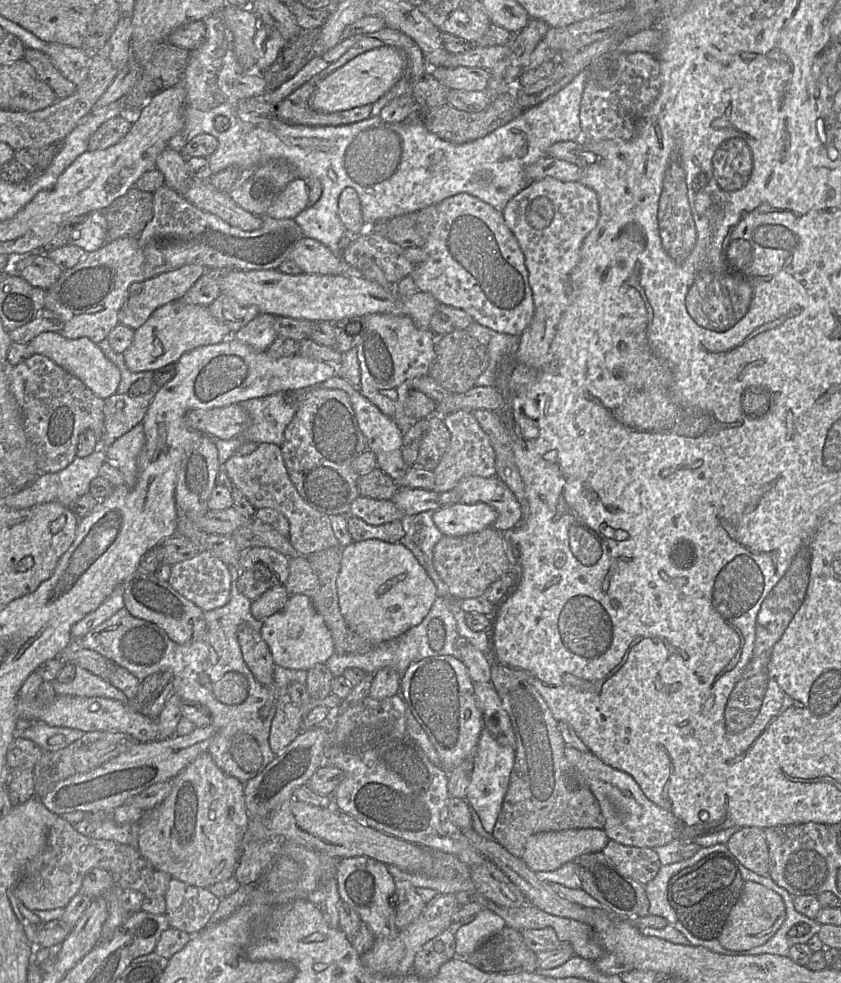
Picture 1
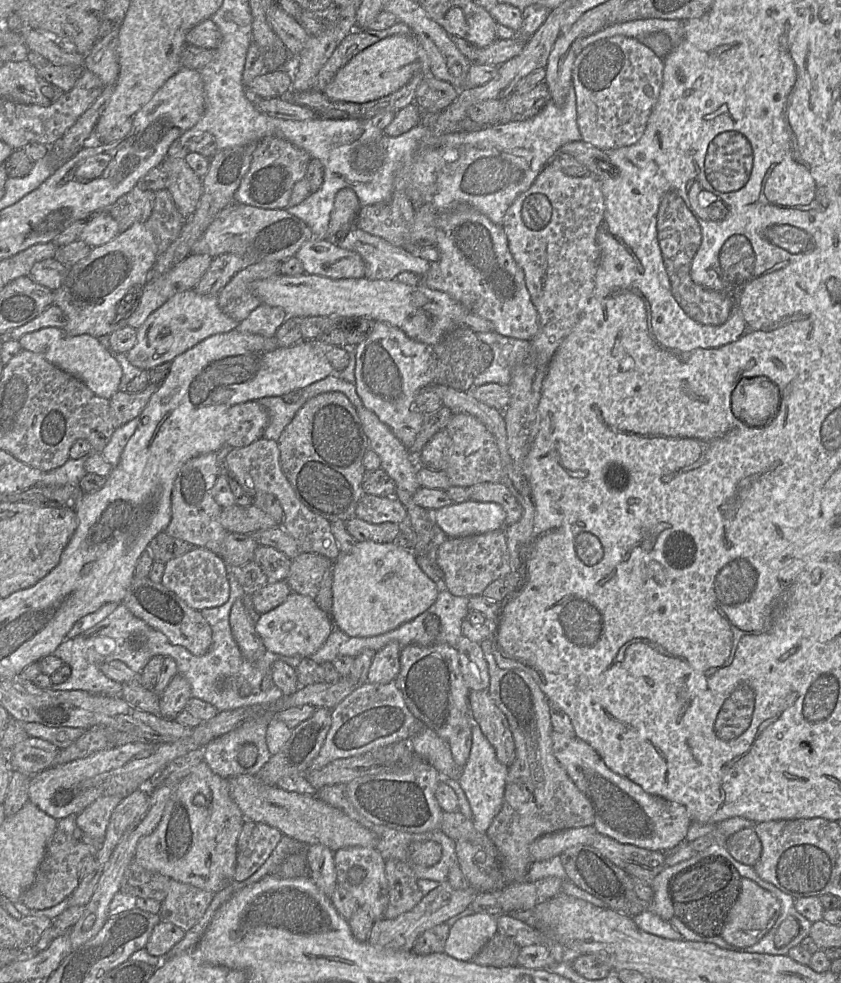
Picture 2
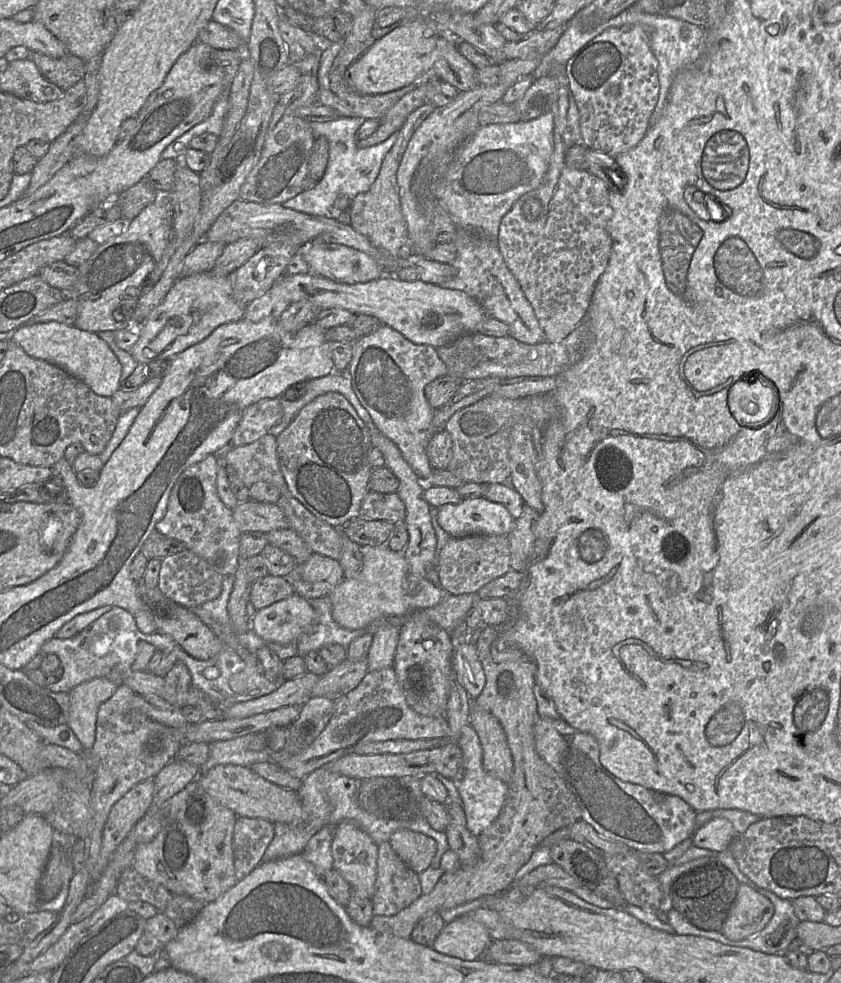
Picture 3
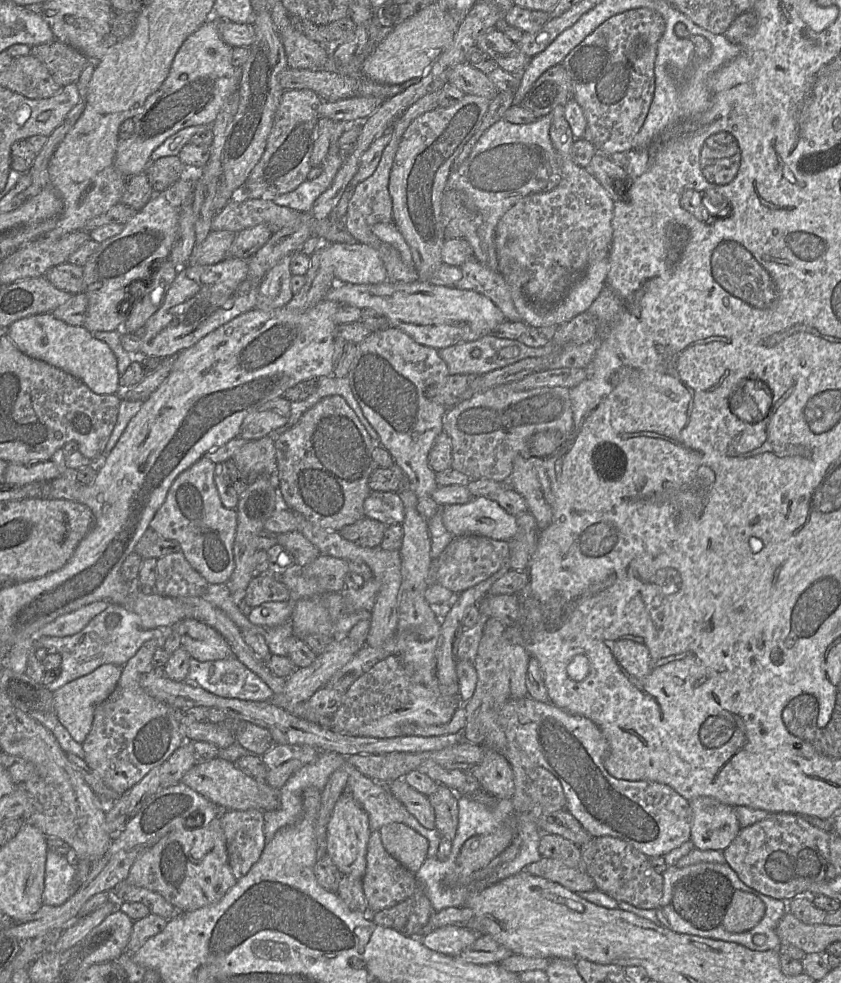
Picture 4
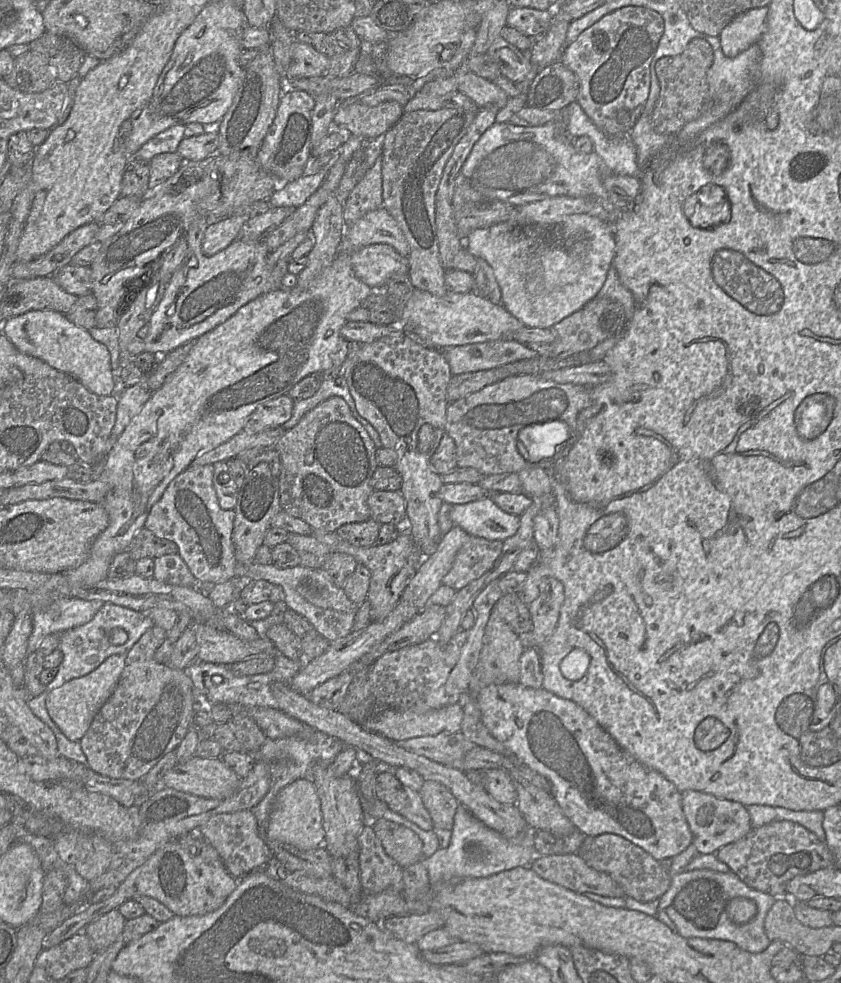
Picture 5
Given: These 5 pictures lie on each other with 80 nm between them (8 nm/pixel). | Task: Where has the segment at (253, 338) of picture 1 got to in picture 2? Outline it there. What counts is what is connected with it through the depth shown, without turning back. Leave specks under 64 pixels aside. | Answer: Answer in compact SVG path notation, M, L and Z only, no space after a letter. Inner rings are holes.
M261 303L238 324L236 329L241 333L271 338L276 335L277 330L286 319L287 314L282 308Z

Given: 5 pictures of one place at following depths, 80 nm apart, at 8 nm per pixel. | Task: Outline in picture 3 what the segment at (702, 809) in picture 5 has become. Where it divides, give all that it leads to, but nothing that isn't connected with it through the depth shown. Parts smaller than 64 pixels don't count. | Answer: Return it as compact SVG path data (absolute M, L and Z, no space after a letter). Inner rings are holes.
M722 817L714 818L695 830L692 835L693 845L716 852L728 850L737 835L732 823Z

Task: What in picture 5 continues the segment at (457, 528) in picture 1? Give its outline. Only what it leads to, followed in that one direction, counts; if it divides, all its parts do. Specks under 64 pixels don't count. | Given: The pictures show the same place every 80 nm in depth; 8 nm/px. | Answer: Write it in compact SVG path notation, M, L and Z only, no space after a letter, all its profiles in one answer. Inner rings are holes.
M492 495L451 505L450 519L453 525L462 528L470 536L501 541L513 536L520 523L519 516L501 510Z

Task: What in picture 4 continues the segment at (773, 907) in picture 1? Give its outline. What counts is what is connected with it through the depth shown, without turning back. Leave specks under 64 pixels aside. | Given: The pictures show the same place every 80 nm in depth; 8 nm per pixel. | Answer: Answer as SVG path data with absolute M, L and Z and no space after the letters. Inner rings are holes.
M735 890L722 925L730 933L743 933L754 928L765 915L765 904L757 896Z

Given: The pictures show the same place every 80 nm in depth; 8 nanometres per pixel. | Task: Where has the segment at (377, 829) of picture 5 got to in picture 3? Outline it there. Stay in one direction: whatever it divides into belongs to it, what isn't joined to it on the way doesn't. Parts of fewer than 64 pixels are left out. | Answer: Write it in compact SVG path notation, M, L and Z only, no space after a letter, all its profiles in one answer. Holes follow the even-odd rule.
M410 829L395 831L389 844L401 860L417 874L430 867L437 851L434 839Z

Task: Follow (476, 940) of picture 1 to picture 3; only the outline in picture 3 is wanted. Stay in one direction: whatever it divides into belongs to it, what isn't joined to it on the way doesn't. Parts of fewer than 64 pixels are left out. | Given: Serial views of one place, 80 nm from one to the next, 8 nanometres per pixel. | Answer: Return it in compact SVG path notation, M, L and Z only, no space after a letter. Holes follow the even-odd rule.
M461 916L445 924L432 948L442 954L464 961L477 960L492 941L487 928L470 918Z

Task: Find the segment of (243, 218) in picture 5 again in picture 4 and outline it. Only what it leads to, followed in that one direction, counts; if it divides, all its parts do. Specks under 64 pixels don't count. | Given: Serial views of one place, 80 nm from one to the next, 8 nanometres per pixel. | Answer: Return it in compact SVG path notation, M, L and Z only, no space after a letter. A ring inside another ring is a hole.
M211 230L205 240L194 248L188 264L214 265L227 257L227 253L236 237L231 231Z

